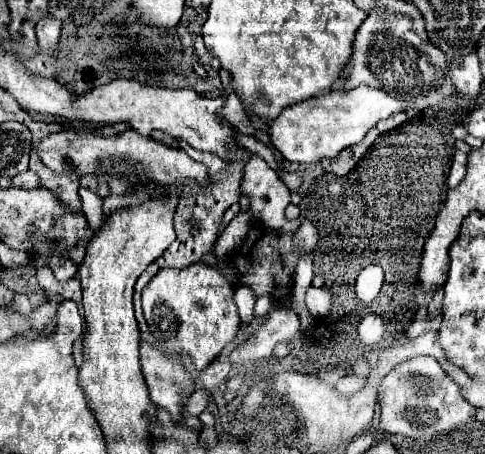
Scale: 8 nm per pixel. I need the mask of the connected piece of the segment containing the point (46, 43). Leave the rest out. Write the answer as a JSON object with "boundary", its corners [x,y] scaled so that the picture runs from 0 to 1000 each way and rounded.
{"boundary":[[[93,35],[85,48],[76,48],[76,93],[89,119],[105,119],[122,93],[126,79],[126,53],[109,44],[109,35]]]}

